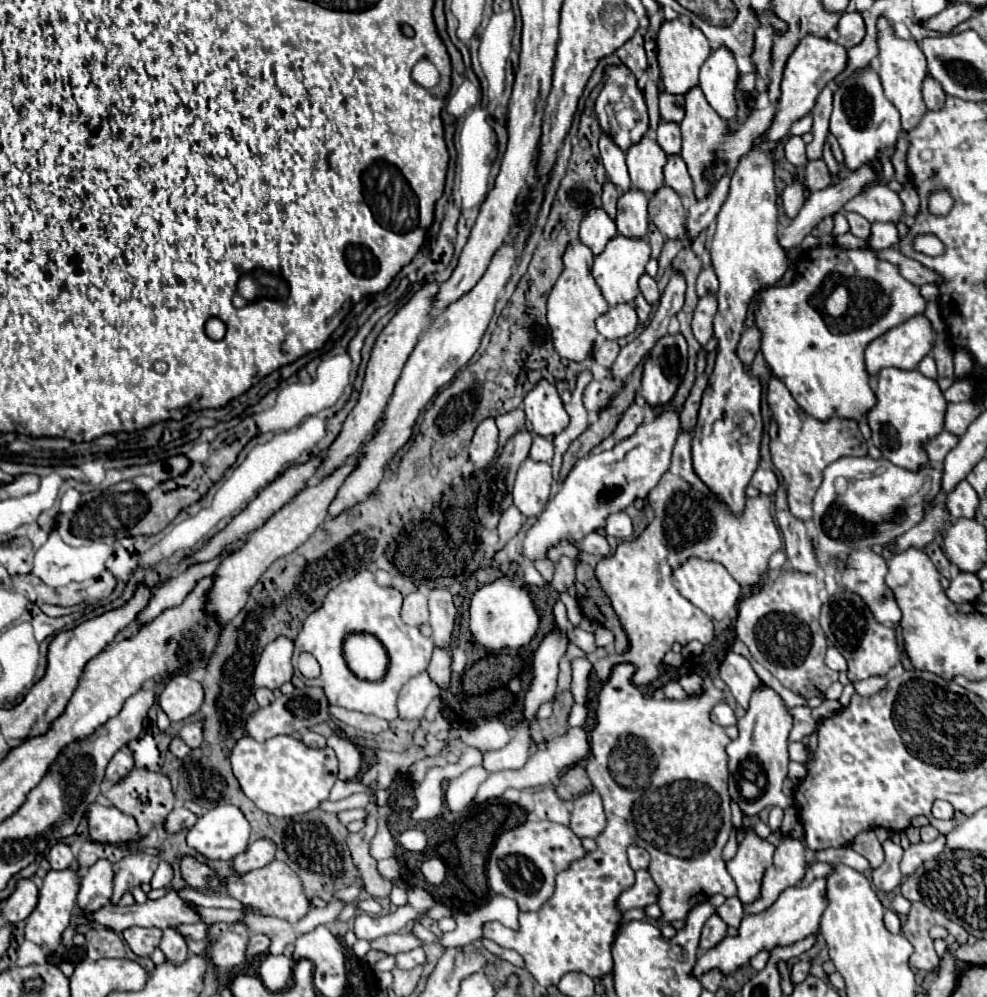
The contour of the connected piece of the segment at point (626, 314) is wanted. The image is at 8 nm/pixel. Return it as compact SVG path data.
M628 303L610 307L604 315L596 319L596 329L606 339L618 339L630 335L638 325L638 315Z

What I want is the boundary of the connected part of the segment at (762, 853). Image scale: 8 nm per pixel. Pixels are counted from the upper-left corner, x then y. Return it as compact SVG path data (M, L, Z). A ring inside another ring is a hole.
M748 827L738 853L726 863L728 873L738 885L738 897L742 903L752 903L760 895L760 883L766 867L772 865L774 845L762 839L754 827Z

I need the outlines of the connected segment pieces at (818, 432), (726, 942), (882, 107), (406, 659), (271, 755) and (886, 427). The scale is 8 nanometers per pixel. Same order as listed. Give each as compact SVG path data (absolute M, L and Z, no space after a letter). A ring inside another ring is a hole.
M770 375L768 379L768 407L778 425L778 437L770 443L772 463L778 467L778 471L784 477L784 483L788 485L788 505L792 515L796 515L802 521L808 521L812 519L812 499L822 483L824 467L828 467L840 457L866 455L868 453L866 441L854 419L840 417L832 417L828 421L812 419L798 407L786 385L776 375Z
M814 879L806 887L788 887L780 893L774 905L758 915L746 915L738 927L736 937L724 937L716 947L702 951L696 959L696 967L692 969L692 977L702 979L704 973L718 969L724 977L734 975L742 965L746 965L756 953L772 951L774 947L794 945L814 933L818 933L820 919L824 913L826 901L826 879Z
M862 67L854 73L854 77L848 77L838 91L834 93L834 111L830 117L830 133L838 139L842 153L844 153L844 165L848 165L852 171L860 165L876 159L876 153L882 149L886 155L882 177L878 183L888 183L894 175L890 155L894 151L894 143L900 133L900 113L896 107L886 99L882 91L882 83L878 73L872 67Z
M362 571L352 576L352 579L342 581L338 587L334 587L332 591L328 591L328 595L322 599L320 607L316 607L316 611L312 611L298 637L296 637L296 649L294 649L294 675L298 679L302 679L306 685L310 687L320 687L324 689L328 701L332 705L350 709L350 711L360 711L360 713L370 713L382 719L396 719L398 711L396 711L396 699L400 693L400 687L414 675L418 675L420 671L424 671L430 663L432 657L432 639L422 637L418 627L404 625L400 621L400 610L402 607L403 596L400 591L392 587L380 587L374 579L372 573ZM350 633L372 633L376 635L382 645L388 651L390 657L390 667L388 673L382 681L378 683L362 683L362 679L358 679L346 665L344 655L342 655L342 643L346 639L346 635ZM302 651L312 653L320 667L322 673L316 679L306 679L304 675L300 675L298 671L298 655Z
M276 735L262 743L252 737L242 737L232 749L230 765L246 797L254 801L258 809L276 817L294 817L316 809L320 801L328 799L338 773L334 749L306 747L292 735Z
M882 369L878 373L876 387L876 405L864 417L872 429L872 443L882 451L882 457L892 461L898 467L918 469L920 465L930 463L922 443L936 437L944 429L946 399L934 379L924 377L918 369Z

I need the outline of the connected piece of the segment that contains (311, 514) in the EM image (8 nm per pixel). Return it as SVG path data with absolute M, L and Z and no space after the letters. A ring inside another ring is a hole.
M352 457L348 463L344 463L344 467L338 467L332 475L324 475L324 479L312 479L306 485L306 489L302 489L290 503L286 503L264 527L250 533L244 547L240 547L240 551L232 551L232 555L228 555L228 559L222 559L218 573L216 573L218 575L216 583L208 597L208 609L218 615L218 621L222 625L226 625L232 617L236 617L240 613L256 579L260 579L260 575L278 557L292 553L300 543L304 543L312 535L312 531L316 531L316 527L326 519L328 507L330 507L332 499L336 499L336 491L340 491L340 483L344 483L344 479L348 477L348 471L352 471L352 467L356 467L356 457Z

